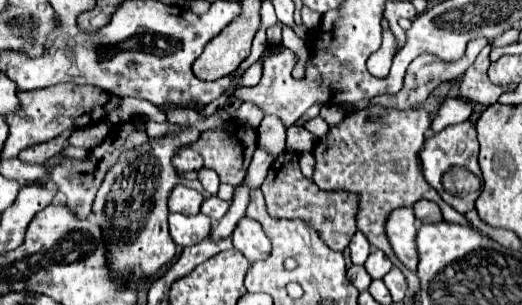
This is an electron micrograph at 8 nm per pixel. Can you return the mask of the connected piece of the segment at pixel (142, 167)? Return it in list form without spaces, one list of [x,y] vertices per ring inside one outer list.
[[[244,102],[236,112],[218,110],[208,118],[202,118],[196,110],[188,108],[176,108],[166,112],[166,122],[180,126],[180,132],[168,134],[162,138],[148,140],[146,144],[124,152],[118,162],[108,170],[108,174],[102,180],[102,186],[94,200],[94,216],[100,218],[104,242],[110,256],[110,268],[116,274],[134,274],[134,280],[140,282],[144,278],[150,278],[156,274],[164,264],[172,262],[176,256],[176,244],[168,234],[168,196],[174,186],[186,184],[192,186],[190,180],[182,178],[182,174],[174,168],[172,158],[174,154],[190,146],[200,138],[202,132],[228,124],[232,120],[246,120],[250,126],[258,128],[264,118],[264,112],[258,110],[256,104]]]

